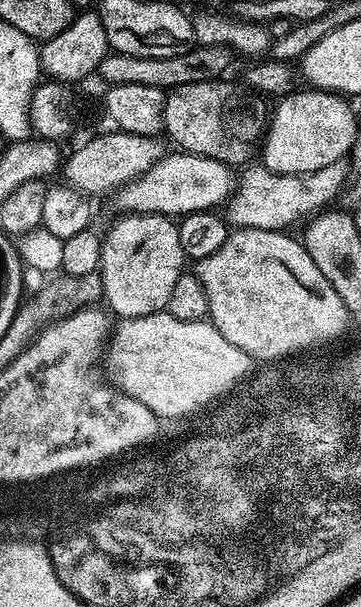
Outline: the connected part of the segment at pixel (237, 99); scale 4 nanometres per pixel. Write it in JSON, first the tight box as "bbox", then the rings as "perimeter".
{"bbox":[164,78,271,166],"perimeter":[[[220,78],[168,89],[164,135],[169,135],[182,152],[217,158],[230,166],[248,165],[252,161],[249,159],[262,151],[271,123],[271,108],[265,105],[262,93],[245,88],[232,84],[229,78]]]}

